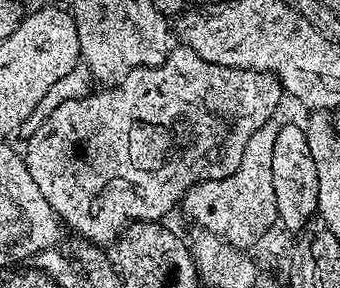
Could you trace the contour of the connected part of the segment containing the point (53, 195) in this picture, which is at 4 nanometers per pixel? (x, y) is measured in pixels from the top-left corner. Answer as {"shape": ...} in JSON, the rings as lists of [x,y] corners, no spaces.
{"shape":[[[179,47],[174,49],[166,57],[166,62],[159,69],[146,67],[141,70],[142,85],[137,85],[134,81],[126,81],[122,89],[106,89],[103,93],[94,93],[91,97],[70,97],[67,101],[62,101],[38,126],[34,129],[34,134],[26,141],[24,148],[24,160],[36,187],[40,187],[40,195],[48,199],[52,211],[57,213],[59,218],[67,226],[70,225],[78,232],[77,236],[84,241],[90,241],[93,245],[110,247],[117,242],[118,238],[126,232],[129,225],[140,221],[163,220],[165,213],[170,213],[174,209],[174,204],[181,202],[186,193],[194,185],[199,185],[202,181],[223,181],[228,175],[232,175],[240,167],[240,159],[244,159],[244,147],[248,147],[248,139],[264,127],[264,123],[274,121],[274,112],[278,109],[278,104],[284,98],[284,90],[278,82],[278,78],[271,73],[261,73],[255,69],[233,69],[224,67],[216,63],[208,63],[196,51]]]}

